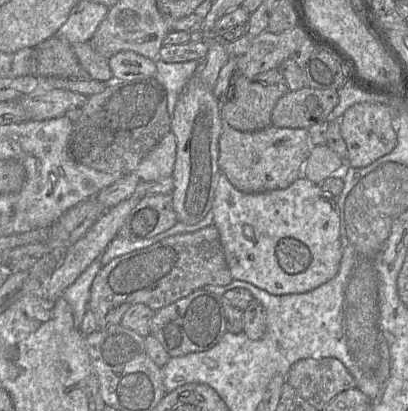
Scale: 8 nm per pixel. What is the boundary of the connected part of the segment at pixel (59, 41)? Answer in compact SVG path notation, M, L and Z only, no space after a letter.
M59 33L38 44L36 76L53 78L89 78L71 44Z

